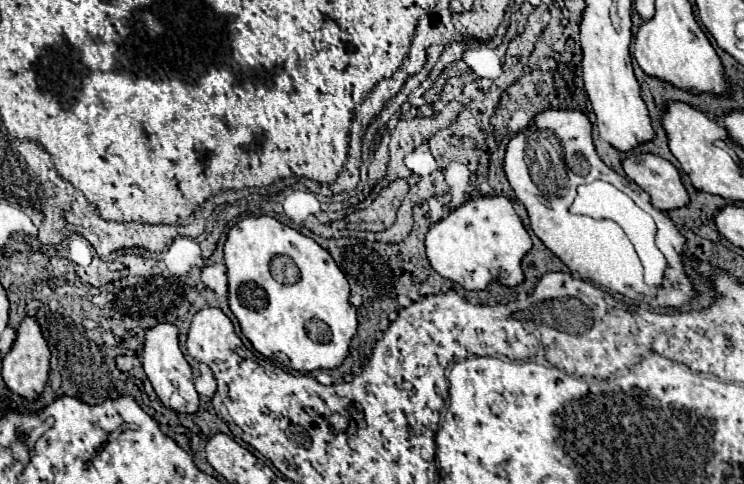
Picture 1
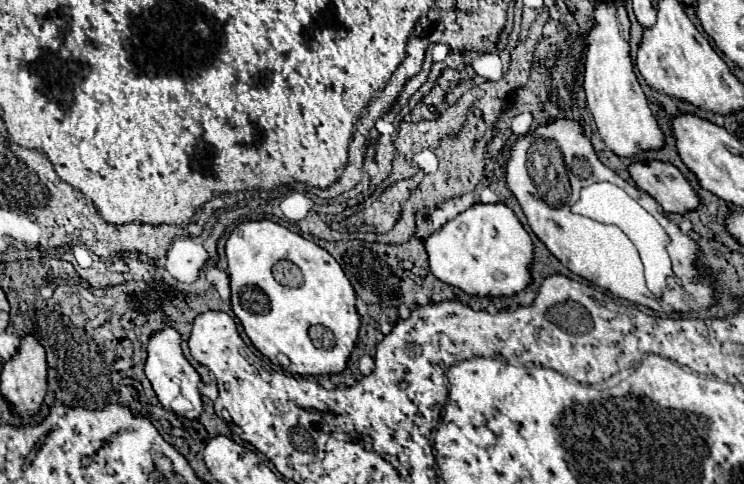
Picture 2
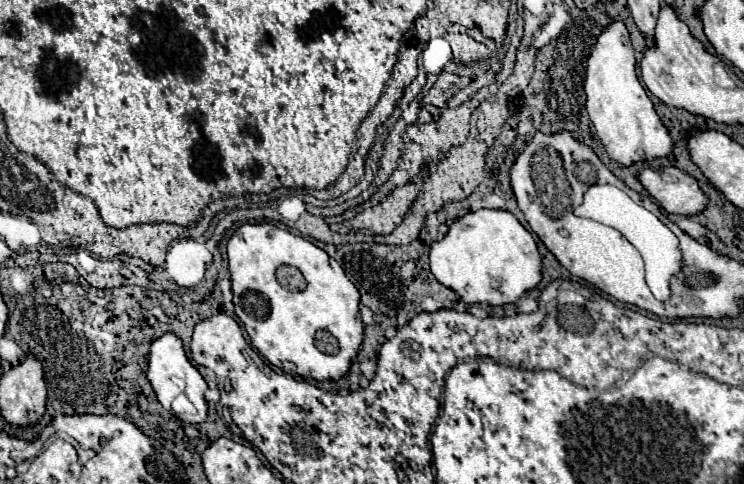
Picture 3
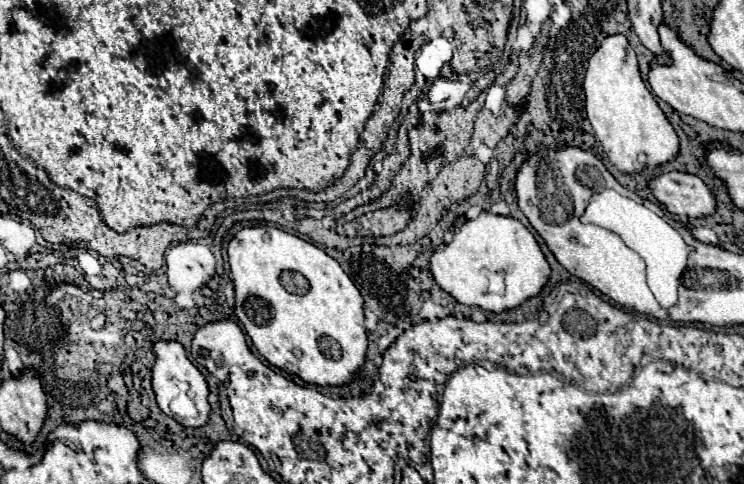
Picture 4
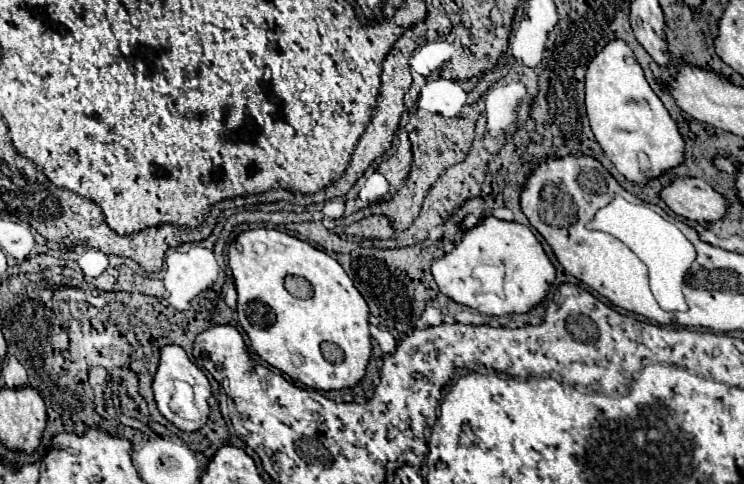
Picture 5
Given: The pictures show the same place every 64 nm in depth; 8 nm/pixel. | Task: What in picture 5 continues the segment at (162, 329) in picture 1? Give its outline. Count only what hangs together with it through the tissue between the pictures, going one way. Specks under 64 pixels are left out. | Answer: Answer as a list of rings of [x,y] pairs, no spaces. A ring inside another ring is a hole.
[[[170,344],[160,350],[160,364],[154,374],[152,390],[154,390],[154,398],[156,398],[160,414],[176,428],[184,432],[196,432],[208,422],[210,406],[206,400],[212,396],[212,386],[206,374],[196,364],[190,362],[190,358],[180,346]]]

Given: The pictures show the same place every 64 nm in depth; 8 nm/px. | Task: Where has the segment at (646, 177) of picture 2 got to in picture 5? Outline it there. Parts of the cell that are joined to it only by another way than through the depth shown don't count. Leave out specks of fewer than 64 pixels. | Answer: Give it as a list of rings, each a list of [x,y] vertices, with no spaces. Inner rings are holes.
[[[676,178],[660,196],[678,216],[696,222],[722,220],[728,208],[726,198],[700,178]]]

